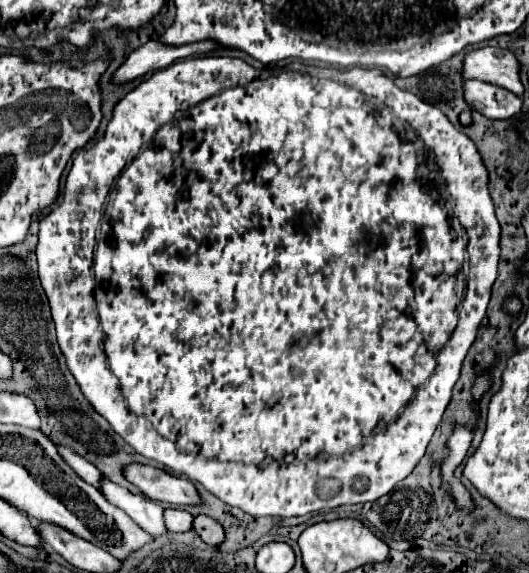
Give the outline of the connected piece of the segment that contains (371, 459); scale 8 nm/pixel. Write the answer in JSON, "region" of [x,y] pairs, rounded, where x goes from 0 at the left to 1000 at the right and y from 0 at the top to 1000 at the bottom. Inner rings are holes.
{"region":[[[376,98],[376,101],[350,101],[350,105],[338,105],[323,115],[316,115],[312,122],[297,122],[282,140],[270,140],[255,157],[236,164],[214,188],[214,202],[210,202],[210,213],[202,216],[198,237],[187,248],[180,248],[168,262],[157,258],[146,265],[138,290],[134,290],[127,314],[123,314],[123,335],[119,335],[115,356],[108,363],[100,363],[85,380],[74,384],[70,461],[74,461],[74,489],[78,489],[81,506],[89,510],[96,551],[100,551],[100,562],[108,572],[108,597],[112,597],[112,607],[115,607],[123,628],[127,628],[127,642],[142,656],[157,691],[210,740],[210,747],[259,792],[267,792],[282,803],[293,803],[293,806],[308,810],[312,817],[323,817],[327,824],[353,831],[365,841],[384,845],[418,876],[425,876],[433,883],[448,883],[452,890],[459,890],[474,901],[543,904],[543,901],[573,901],[580,894],[599,894],[599,890],[614,890],[614,887],[633,887],[645,880],[705,876],[705,873],[720,869],[724,862],[732,862],[750,841],[758,841],[762,834],[769,834],[781,824],[788,806],[800,799],[803,782],[807,782],[826,740],[837,729],[841,712],[853,698],[856,674],[868,663],[883,611],[890,607],[898,583],[905,576],[905,565],[917,555],[924,520],[928,520],[928,503],[932,503],[932,492],[940,489],[940,471],[943,471],[947,396],[936,380],[936,360],[924,342],[924,304],[917,300],[917,286],[913,286],[909,269],[902,265],[894,244],[883,234],[860,227],[860,220],[849,213],[849,206],[830,188],[803,182],[784,164],[750,154],[743,147],[743,140],[735,140],[724,126],[682,122],[682,133],[679,133],[679,119],[675,119],[671,133],[667,133],[667,147],[641,147],[637,140],[626,140],[626,136],[603,136],[603,133],[573,129],[573,126],[558,126],[558,122],[524,126],[524,133],[512,133],[516,143],[509,143],[505,136],[509,136],[505,126],[471,115],[456,101]],[[622,834],[641,838],[641,841],[618,845],[618,848],[633,845],[633,855],[629,852],[614,855],[611,838],[622,838]]]}

